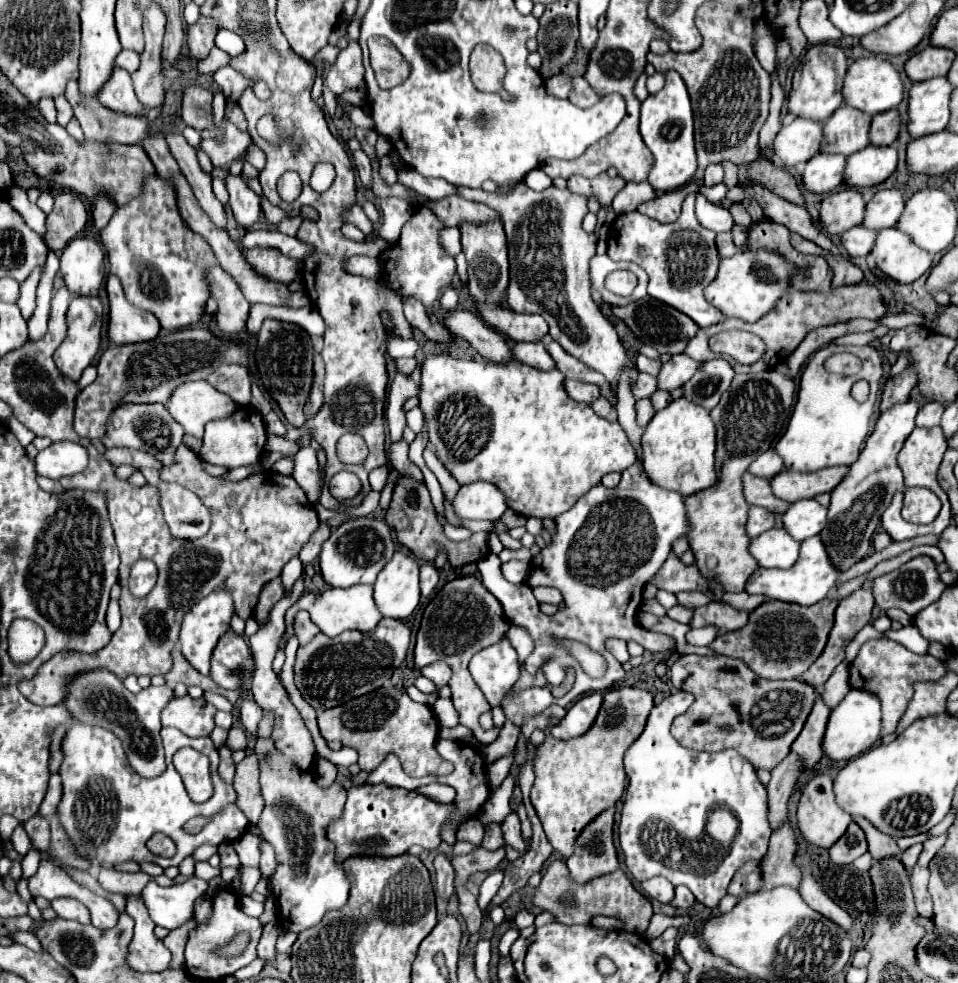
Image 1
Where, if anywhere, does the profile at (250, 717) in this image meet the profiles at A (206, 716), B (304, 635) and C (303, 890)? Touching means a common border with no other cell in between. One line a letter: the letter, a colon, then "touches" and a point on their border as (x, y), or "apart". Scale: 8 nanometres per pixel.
A: apart
B: apart
C: touches (257, 704)

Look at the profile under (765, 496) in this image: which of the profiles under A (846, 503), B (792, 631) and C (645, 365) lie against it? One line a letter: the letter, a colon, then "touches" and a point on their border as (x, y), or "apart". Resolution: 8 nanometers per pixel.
A: apart
B: apart
C: apart

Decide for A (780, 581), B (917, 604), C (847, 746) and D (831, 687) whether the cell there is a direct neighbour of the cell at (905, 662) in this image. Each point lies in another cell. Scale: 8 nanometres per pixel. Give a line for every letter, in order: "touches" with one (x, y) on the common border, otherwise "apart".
A: apart
B: apart
C: touches (879, 704)
D: touches (848, 677)

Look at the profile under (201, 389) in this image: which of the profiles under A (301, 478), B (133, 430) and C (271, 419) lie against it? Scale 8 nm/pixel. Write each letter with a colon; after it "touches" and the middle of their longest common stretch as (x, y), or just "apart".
A: apart
B: touches (175, 419)
C: apart

